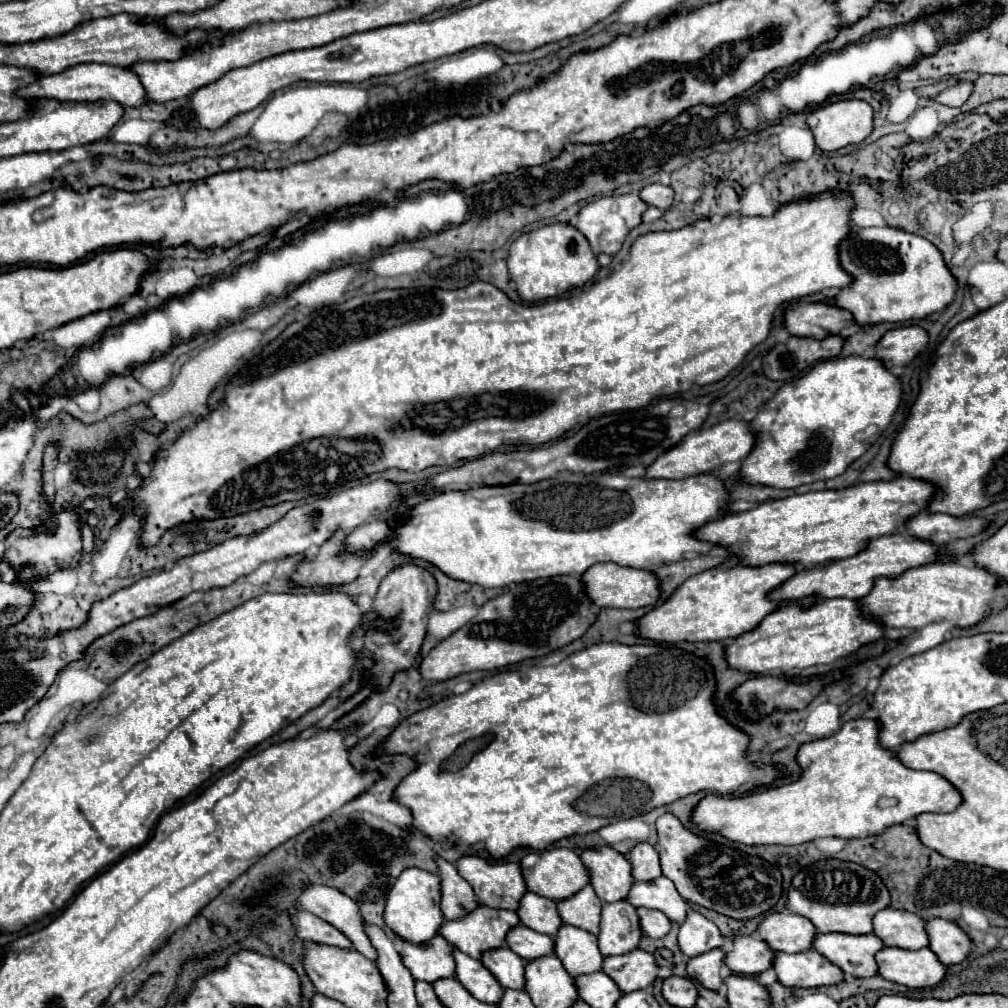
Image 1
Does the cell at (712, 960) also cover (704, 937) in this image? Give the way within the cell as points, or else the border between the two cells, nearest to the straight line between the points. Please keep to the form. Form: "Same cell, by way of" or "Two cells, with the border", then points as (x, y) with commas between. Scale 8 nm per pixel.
Two cells, with the border (690, 958), (695, 957), (695, 955), (700, 955), (701, 953), (706, 953), (708, 950), (711, 949), (725, 948)

